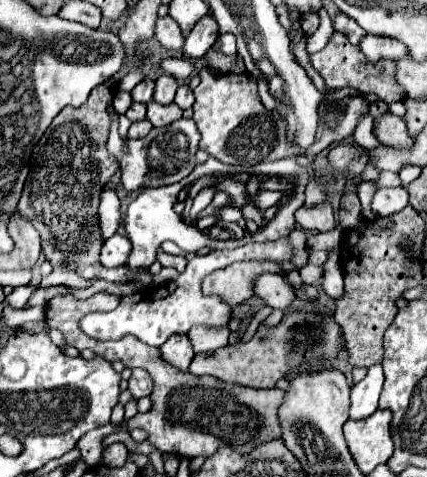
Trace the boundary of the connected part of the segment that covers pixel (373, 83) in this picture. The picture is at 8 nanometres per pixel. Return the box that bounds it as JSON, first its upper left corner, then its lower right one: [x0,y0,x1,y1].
[311,32,405,104]

